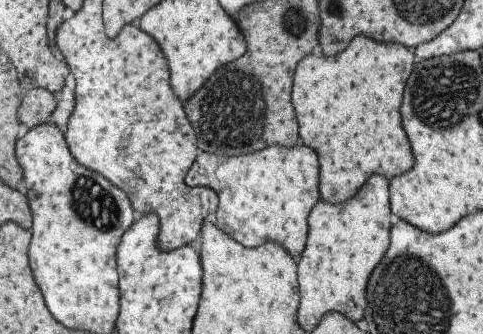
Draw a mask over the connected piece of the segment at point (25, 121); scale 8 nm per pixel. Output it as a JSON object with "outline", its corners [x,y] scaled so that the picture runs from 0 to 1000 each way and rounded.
{"outline":[[[87,263],[62,266],[46,281],[33,356],[39,371],[66,386],[66,380],[95,371],[95,356],[112,326],[116,326],[116,305],[110,278]]]}

